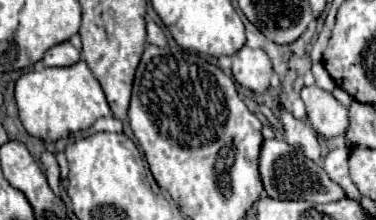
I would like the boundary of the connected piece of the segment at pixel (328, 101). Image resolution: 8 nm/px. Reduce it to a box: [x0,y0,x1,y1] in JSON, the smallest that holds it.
[302,84,348,138]

